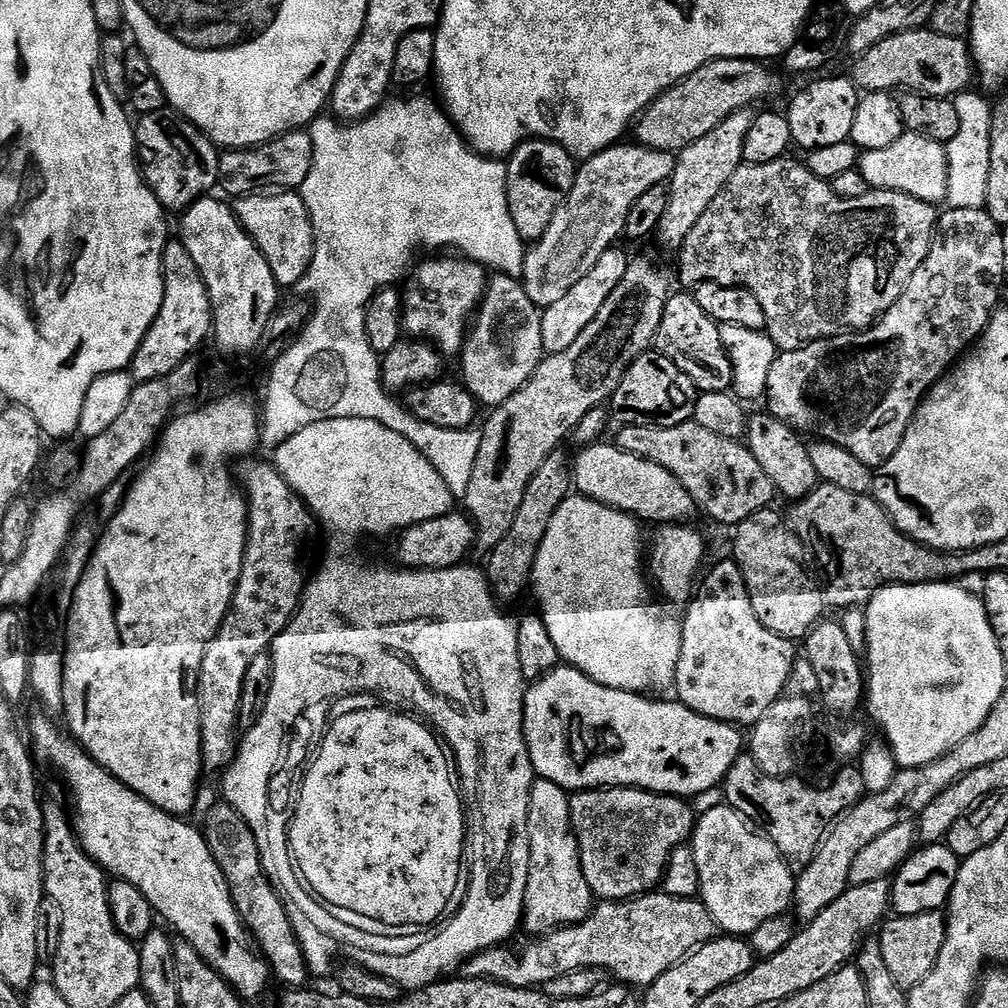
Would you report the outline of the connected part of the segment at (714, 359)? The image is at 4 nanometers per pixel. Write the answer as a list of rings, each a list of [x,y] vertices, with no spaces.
[[[684,292],[678,293],[677,296],[676,293],[669,295],[668,301],[660,309],[654,333],[654,348],[660,355],[679,364],[680,369],[693,377],[701,389],[716,390],[721,387],[720,375],[723,372],[725,375],[729,367],[728,355],[722,346],[716,321],[710,319],[706,310],[702,310],[695,295],[687,296]]]

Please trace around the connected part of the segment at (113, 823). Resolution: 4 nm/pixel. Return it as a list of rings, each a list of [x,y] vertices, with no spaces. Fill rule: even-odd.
[[[44,714],[39,715],[32,720],[30,744],[35,755],[39,759],[41,756],[42,759],[48,760],[49,766],[64,779],[64,784],[72,795],[70,823],[84,853],[100,865],[109,877],[130,882],[130,886],[138,886],[138,890],[146,894],[146,902],[150,902],[157,917],[161,921],[165,920],[169,924],[167,927],[179,939],[192,946],[208,966],[228,982],[236,996],[248,1002],[258,999],[263,994],[268,980],[270,981],[270,969],[250,943],[250,937],[232,901],[230,886],[205,840],[205,833],[199,827],[196,829],[194,825],[187,824],[187,819],[163,812],[161,808],[127,788],[122,781],[115,780],[61,725],[60,729],[52,721],[55,719]]]

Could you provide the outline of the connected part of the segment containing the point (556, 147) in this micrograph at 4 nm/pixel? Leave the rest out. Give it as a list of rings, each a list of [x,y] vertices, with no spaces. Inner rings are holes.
[[[539,138],[523,140],[507,157],[504,168],[504,194],[508,200],[508,214],[521,240],[540,240],[548,228],[552,215],[559,210],[566,193],[572,188],[573,180],[568,176],[568,164],[573,159],[561,144]]]

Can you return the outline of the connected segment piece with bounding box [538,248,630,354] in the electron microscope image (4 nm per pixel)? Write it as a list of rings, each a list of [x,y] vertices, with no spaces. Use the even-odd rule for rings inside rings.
[[[611,248],[602,253],[591,266],[573,281],[569,291],[558,298],[551,306],[539,313],[540,334],[545,353],[551,354],[566,350],[572,346],[578,334],[599,314],[608,301],[608,296],[620,284],[621,278],[627,275],[629,259]]]

